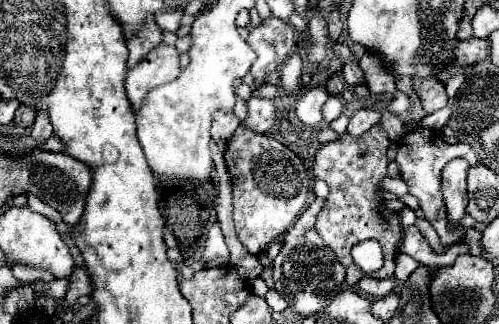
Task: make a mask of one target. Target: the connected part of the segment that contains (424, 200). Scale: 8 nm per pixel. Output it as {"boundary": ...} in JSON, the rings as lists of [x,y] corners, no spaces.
{"boundary":[[[415,129],[407,135],[403,135],[403,139],[399,141],[399,151],[397,151],[397,159],[395,159],[399,163],[403,181],[409,187],[409,193],[419,199],[419,205],[421,205],[421,211],[423,211],[425,219],[435,227],[435,231],[439,233],[439,239],[441,239],[443,245],[459,243],[463,239],[463,233],[465,233],[463,227],[457,227],[457,233],[453,233],[453,229],[449,229],[449,221],[447,221],[445,205],[443,205],[443,193],[441,193],[441,169],[455,157],[465,157],[473,165],[479,163],[477,153],[471,145],[467,145],[467,143],[449,145],[449,143],[443,141],[439,131]]]}

